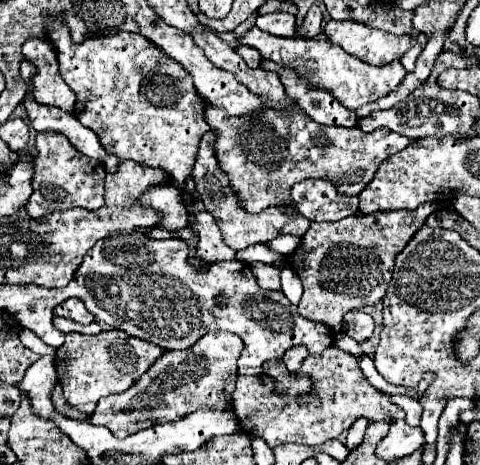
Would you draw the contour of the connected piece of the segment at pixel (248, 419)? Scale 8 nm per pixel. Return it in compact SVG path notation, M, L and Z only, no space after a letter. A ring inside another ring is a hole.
M330 347L322 355L306 357L300 369L294 371L294 375L308 375L312 381L312 393L290 397L276 391L276 381L270 375L238 375L236 391L232 395L232 407L242 433L246 433L248 437L262 437L270 449L282 443L322 445L328 439L336 439L358 417L366 417L370 421L394 421L404 419L406 415L400 407L394 407L382 391L374 389L362 375L356 359L350 353L340 351L338 347Z

